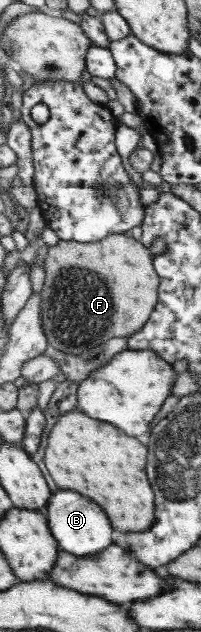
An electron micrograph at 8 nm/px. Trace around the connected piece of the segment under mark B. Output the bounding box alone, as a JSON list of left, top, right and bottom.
[46,490,114,556]

